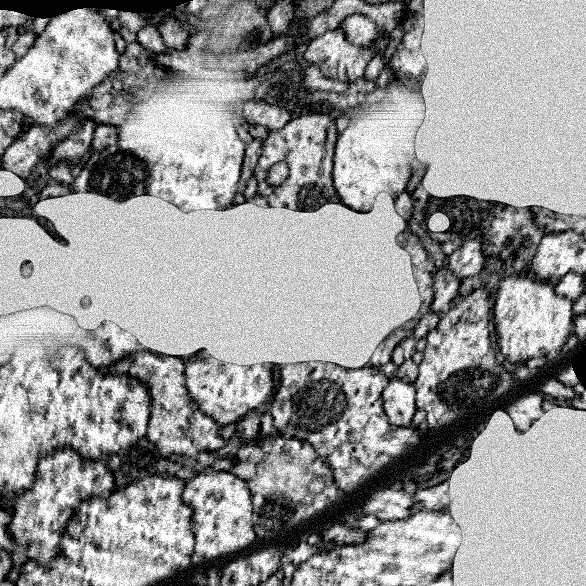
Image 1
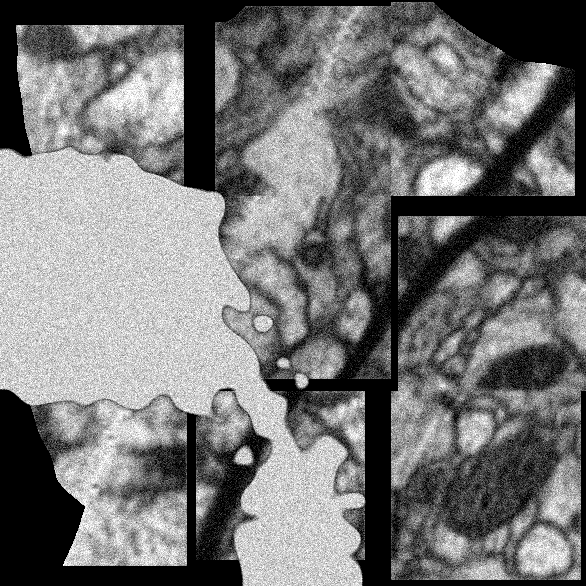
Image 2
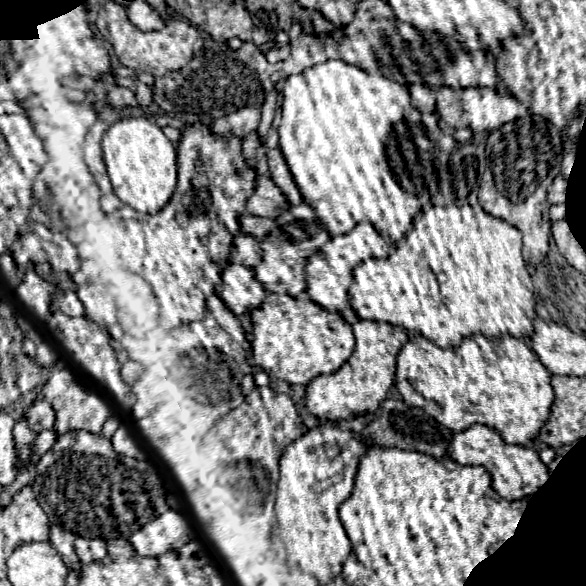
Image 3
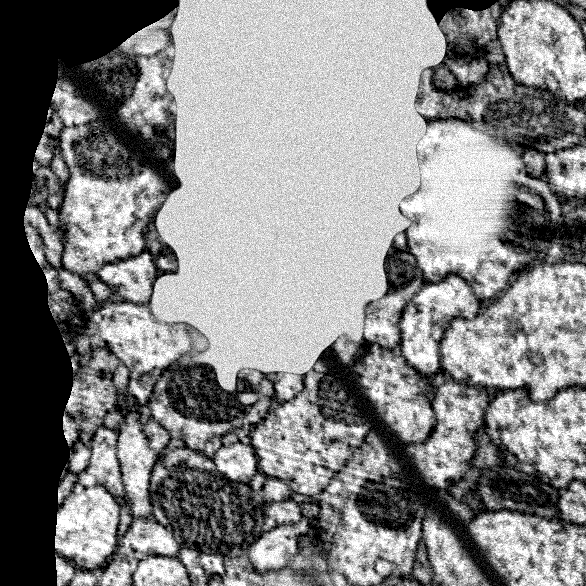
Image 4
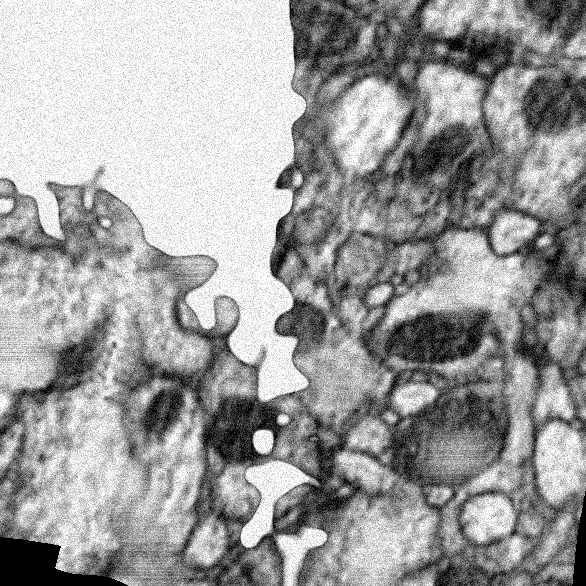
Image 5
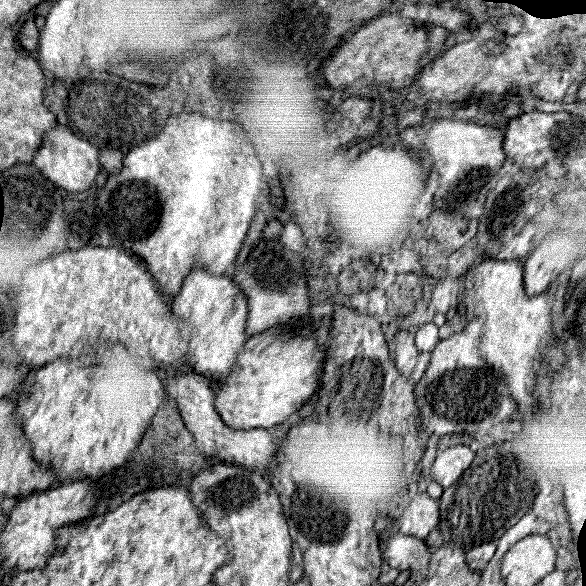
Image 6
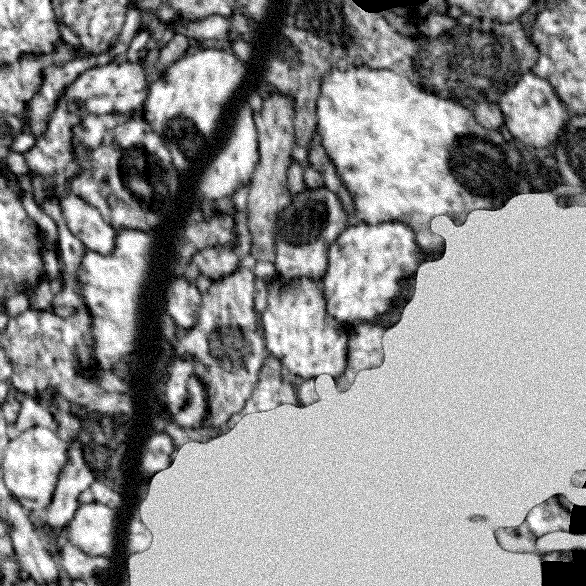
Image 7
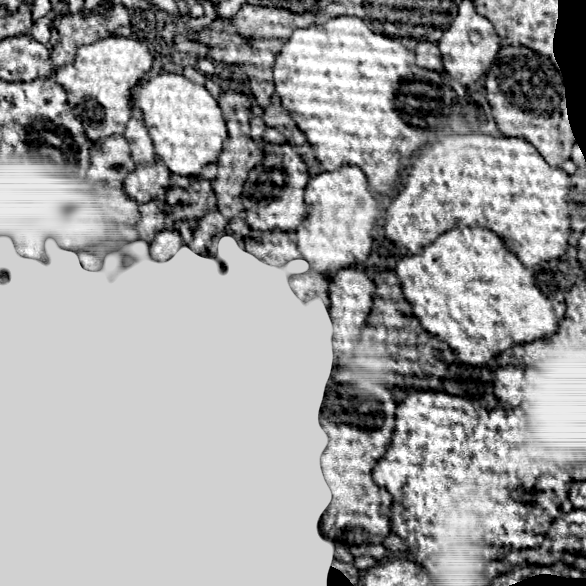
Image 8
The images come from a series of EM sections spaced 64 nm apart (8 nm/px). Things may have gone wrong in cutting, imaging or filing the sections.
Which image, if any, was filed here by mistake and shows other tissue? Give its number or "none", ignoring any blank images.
none

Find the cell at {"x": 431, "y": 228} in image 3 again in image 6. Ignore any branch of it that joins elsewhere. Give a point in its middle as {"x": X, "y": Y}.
{"x": 98, "y": 295}

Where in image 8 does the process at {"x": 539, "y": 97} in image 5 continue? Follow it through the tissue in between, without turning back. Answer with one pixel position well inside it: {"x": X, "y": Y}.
{"x": 22, "y": 58}

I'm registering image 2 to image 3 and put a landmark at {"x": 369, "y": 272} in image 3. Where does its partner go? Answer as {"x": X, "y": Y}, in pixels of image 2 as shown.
{"x": 259, "y": 307}

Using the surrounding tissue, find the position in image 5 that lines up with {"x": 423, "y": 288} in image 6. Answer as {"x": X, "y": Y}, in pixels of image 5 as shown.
{"x": 377, "y": 250}

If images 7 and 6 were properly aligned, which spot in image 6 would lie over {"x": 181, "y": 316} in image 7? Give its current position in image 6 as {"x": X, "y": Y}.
{"x": 403, "y": 355}

